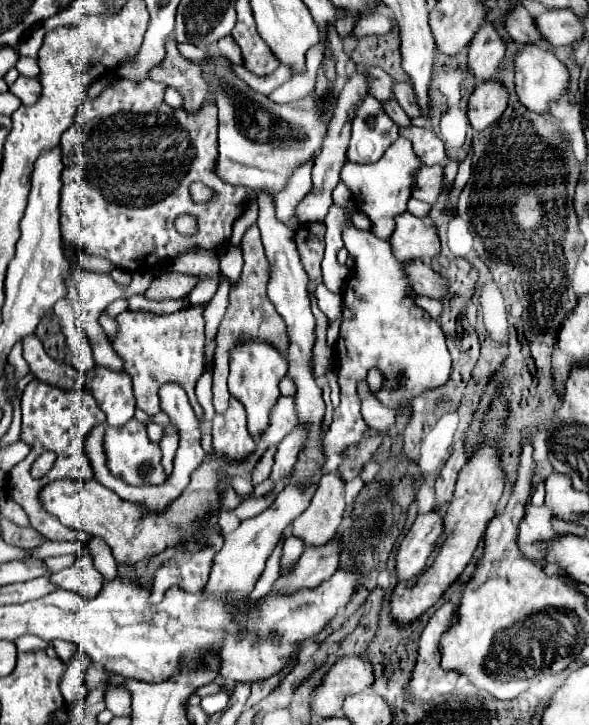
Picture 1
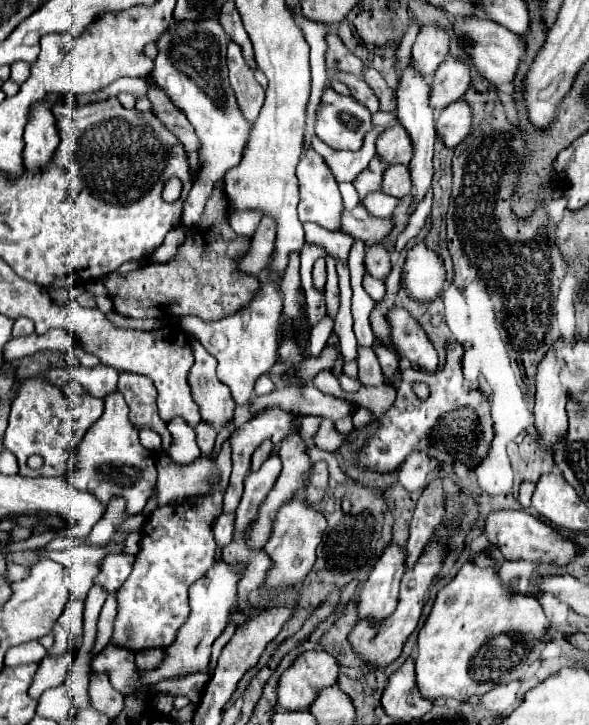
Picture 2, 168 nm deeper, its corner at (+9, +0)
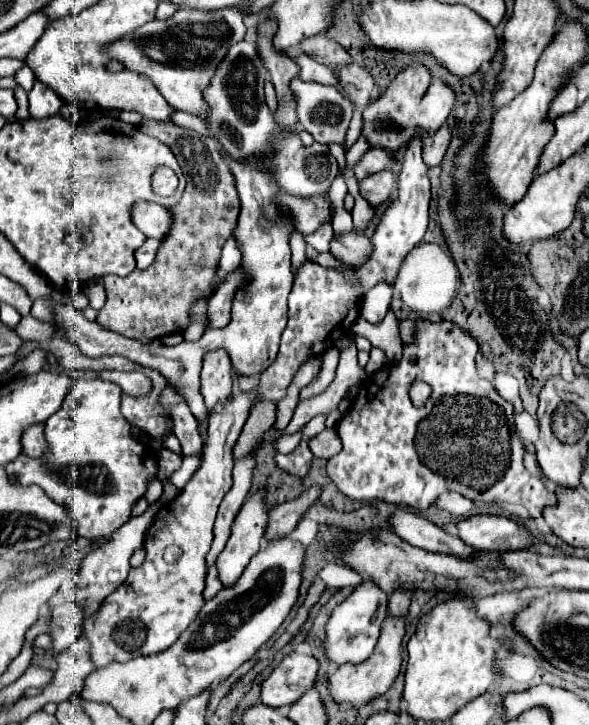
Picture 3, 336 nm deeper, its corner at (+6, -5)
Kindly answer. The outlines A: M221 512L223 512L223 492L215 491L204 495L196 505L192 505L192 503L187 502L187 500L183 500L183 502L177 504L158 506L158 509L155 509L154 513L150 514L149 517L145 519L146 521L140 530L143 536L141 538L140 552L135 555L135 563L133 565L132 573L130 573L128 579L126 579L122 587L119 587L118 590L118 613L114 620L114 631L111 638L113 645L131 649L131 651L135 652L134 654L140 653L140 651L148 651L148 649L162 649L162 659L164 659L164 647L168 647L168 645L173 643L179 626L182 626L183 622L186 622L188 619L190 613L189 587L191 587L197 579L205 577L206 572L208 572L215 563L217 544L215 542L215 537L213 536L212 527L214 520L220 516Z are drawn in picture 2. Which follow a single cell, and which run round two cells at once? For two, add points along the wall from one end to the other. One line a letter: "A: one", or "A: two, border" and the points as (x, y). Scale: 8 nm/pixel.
A: one

